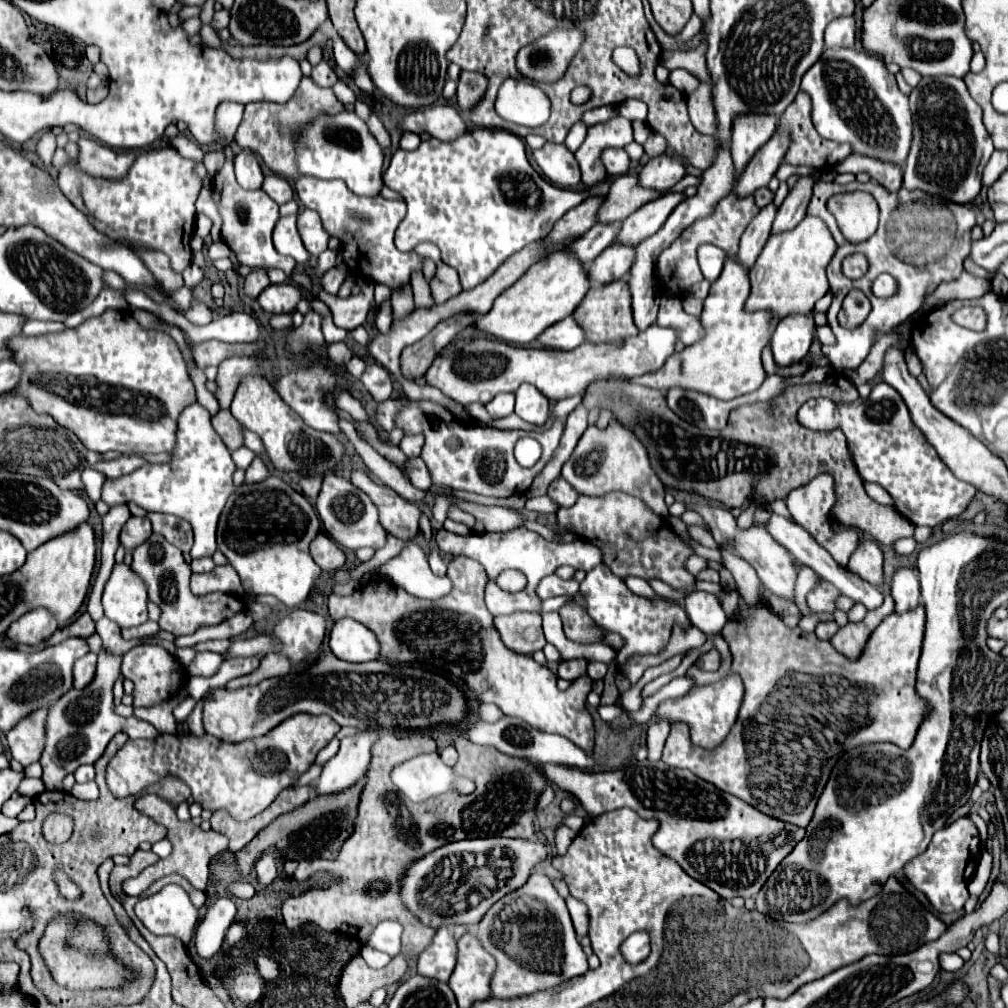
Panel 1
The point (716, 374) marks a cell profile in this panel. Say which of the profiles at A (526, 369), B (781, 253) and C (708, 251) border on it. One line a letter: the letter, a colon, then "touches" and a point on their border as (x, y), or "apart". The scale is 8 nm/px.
A: touches (655, 370)
B: touches (748, 297)
C: touches (721, 272)

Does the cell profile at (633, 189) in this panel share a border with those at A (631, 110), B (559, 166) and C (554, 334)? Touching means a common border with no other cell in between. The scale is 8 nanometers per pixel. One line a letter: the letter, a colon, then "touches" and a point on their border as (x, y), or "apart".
A: apart
B: apart
C: apart

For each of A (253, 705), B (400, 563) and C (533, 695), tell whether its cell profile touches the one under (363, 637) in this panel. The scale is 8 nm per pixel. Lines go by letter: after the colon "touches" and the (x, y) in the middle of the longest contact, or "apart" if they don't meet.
A: touches (350, 661)
B: apart
C: touches (366, 628)

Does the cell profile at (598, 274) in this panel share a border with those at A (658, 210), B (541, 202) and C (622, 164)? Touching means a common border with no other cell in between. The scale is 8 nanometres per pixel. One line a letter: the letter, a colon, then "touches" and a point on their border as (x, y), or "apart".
A: touches (625, 243)
B: apart
C: apart

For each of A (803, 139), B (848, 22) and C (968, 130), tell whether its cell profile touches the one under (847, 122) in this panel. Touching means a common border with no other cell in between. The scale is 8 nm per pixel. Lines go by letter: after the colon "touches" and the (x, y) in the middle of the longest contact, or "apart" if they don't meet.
A: touches (816, 129)
B: touches (839, 47)
C: touches (911, 130)

